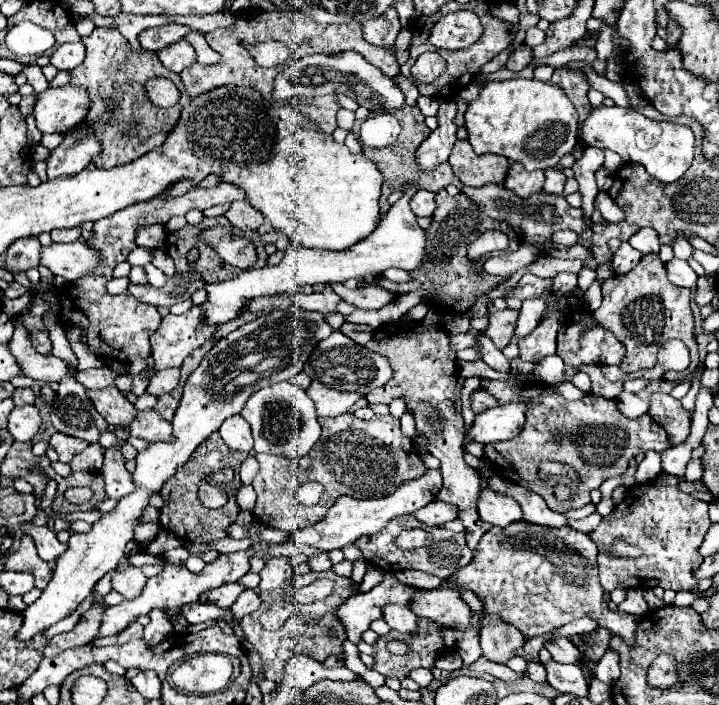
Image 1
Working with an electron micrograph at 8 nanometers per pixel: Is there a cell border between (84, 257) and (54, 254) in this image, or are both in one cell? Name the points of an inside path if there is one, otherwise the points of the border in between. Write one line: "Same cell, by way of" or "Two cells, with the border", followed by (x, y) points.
Same cell, by way of (69, 258)

